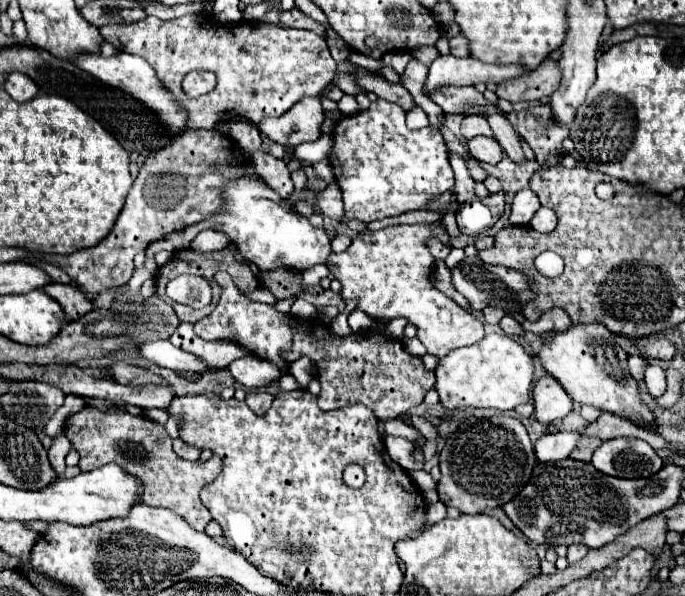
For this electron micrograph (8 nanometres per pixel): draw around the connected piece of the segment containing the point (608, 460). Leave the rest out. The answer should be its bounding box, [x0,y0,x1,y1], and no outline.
[592,437,662,479]

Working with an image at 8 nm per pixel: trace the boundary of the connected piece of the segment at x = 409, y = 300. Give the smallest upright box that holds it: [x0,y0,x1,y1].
[328,225,484,359]

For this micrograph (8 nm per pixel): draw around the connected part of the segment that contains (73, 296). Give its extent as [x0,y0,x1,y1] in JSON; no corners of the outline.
[44,283,92,323]

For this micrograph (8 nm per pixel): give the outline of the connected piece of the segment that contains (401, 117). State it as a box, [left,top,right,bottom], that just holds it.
[328,99,454,221]

